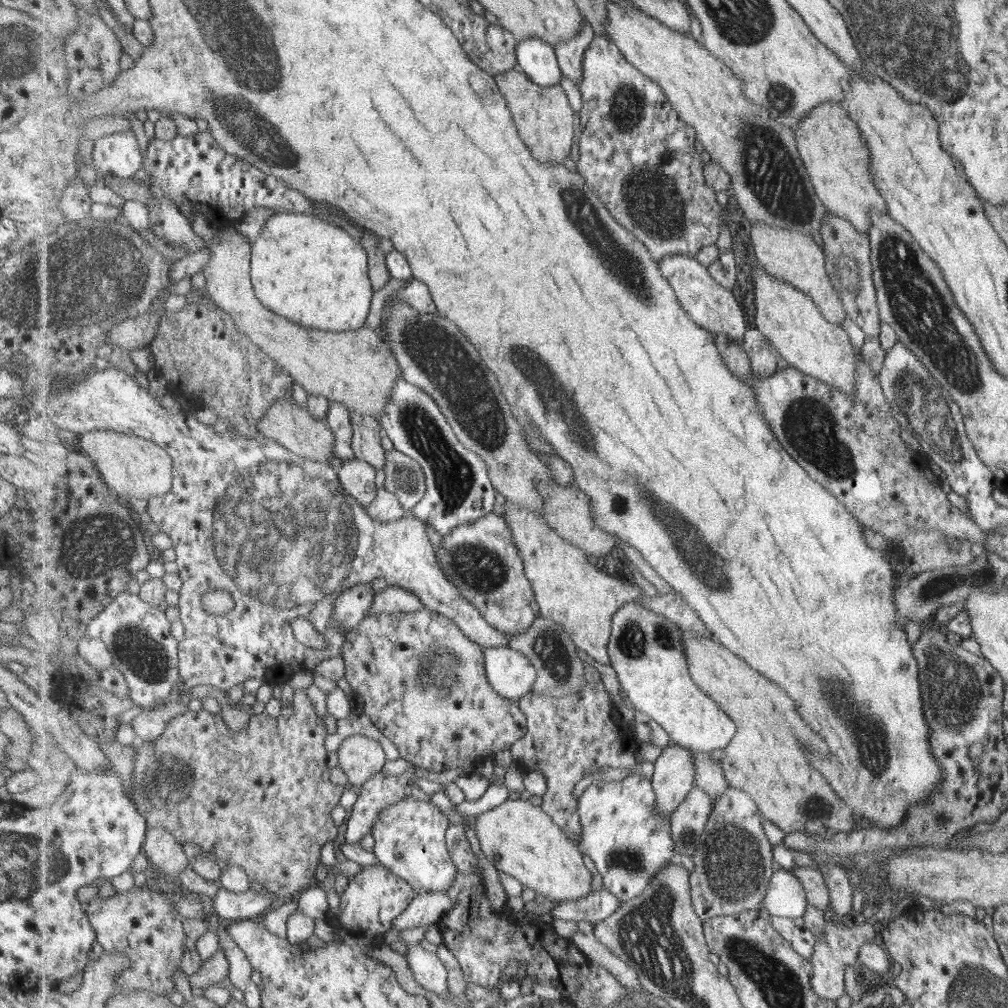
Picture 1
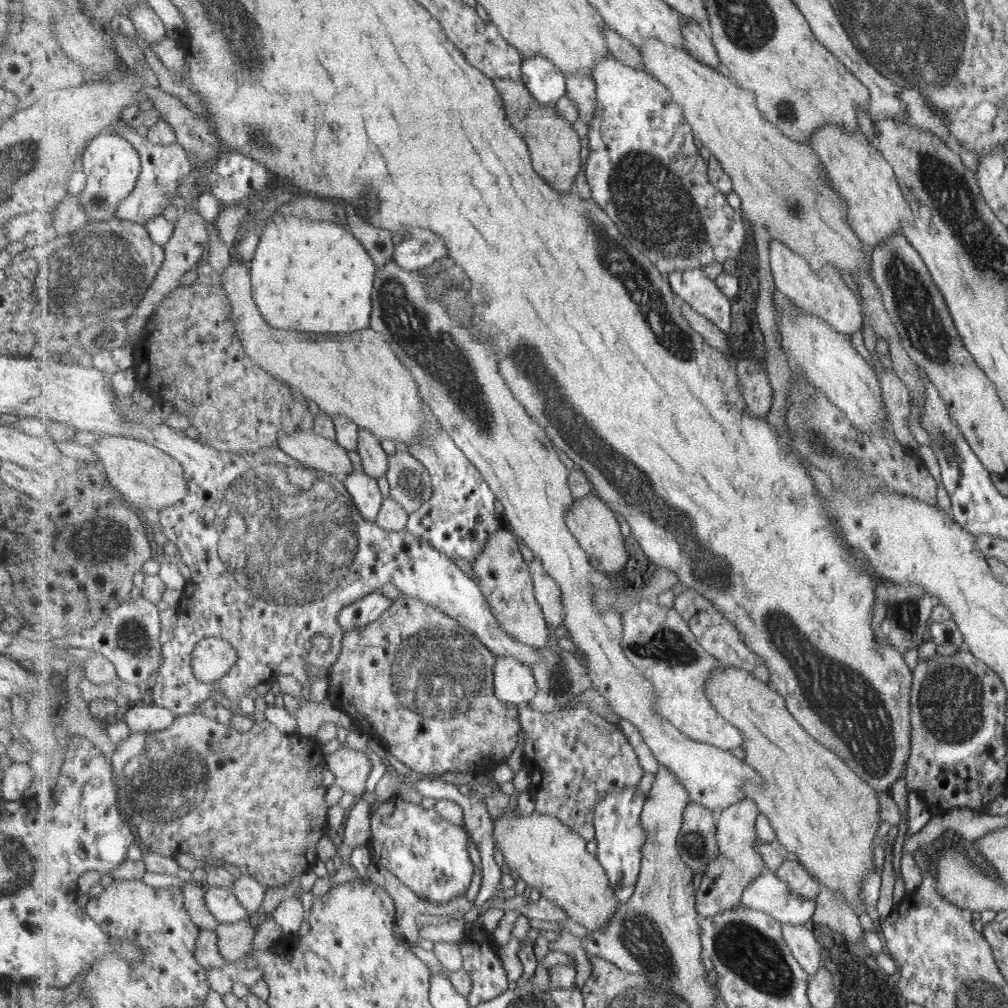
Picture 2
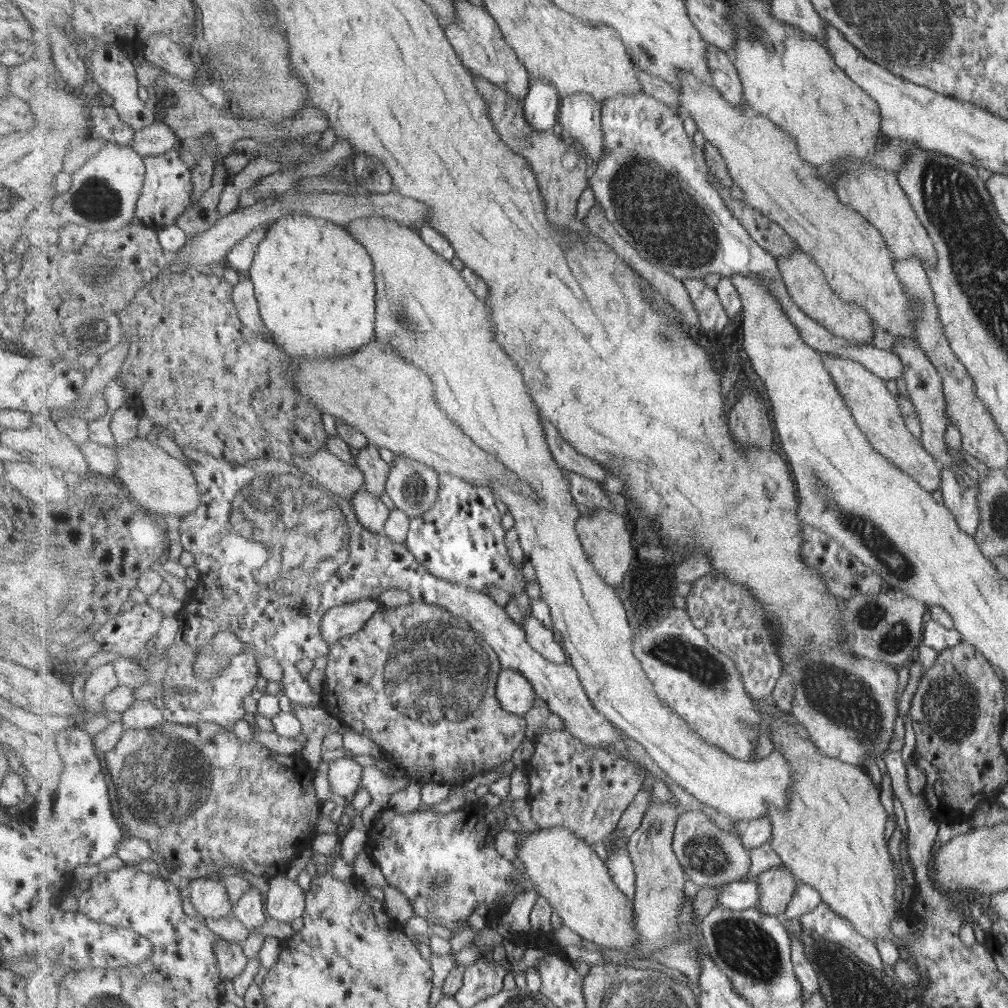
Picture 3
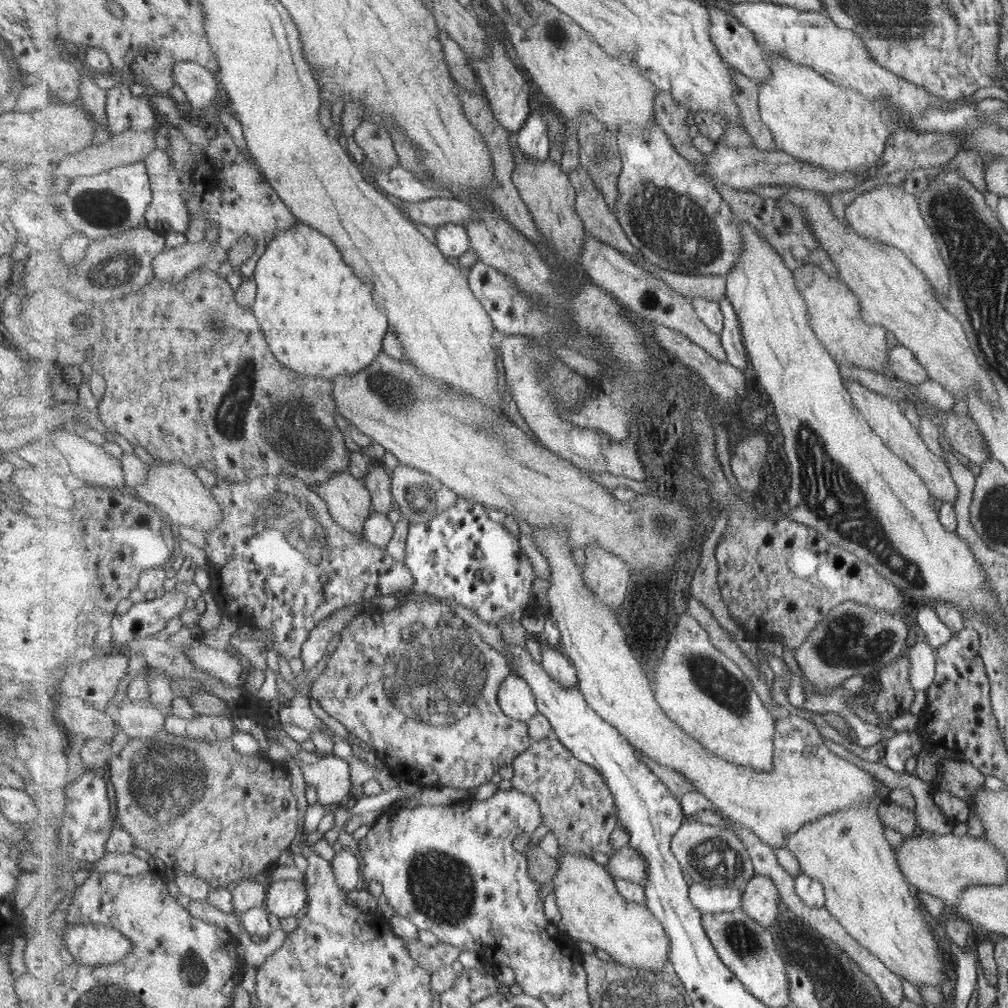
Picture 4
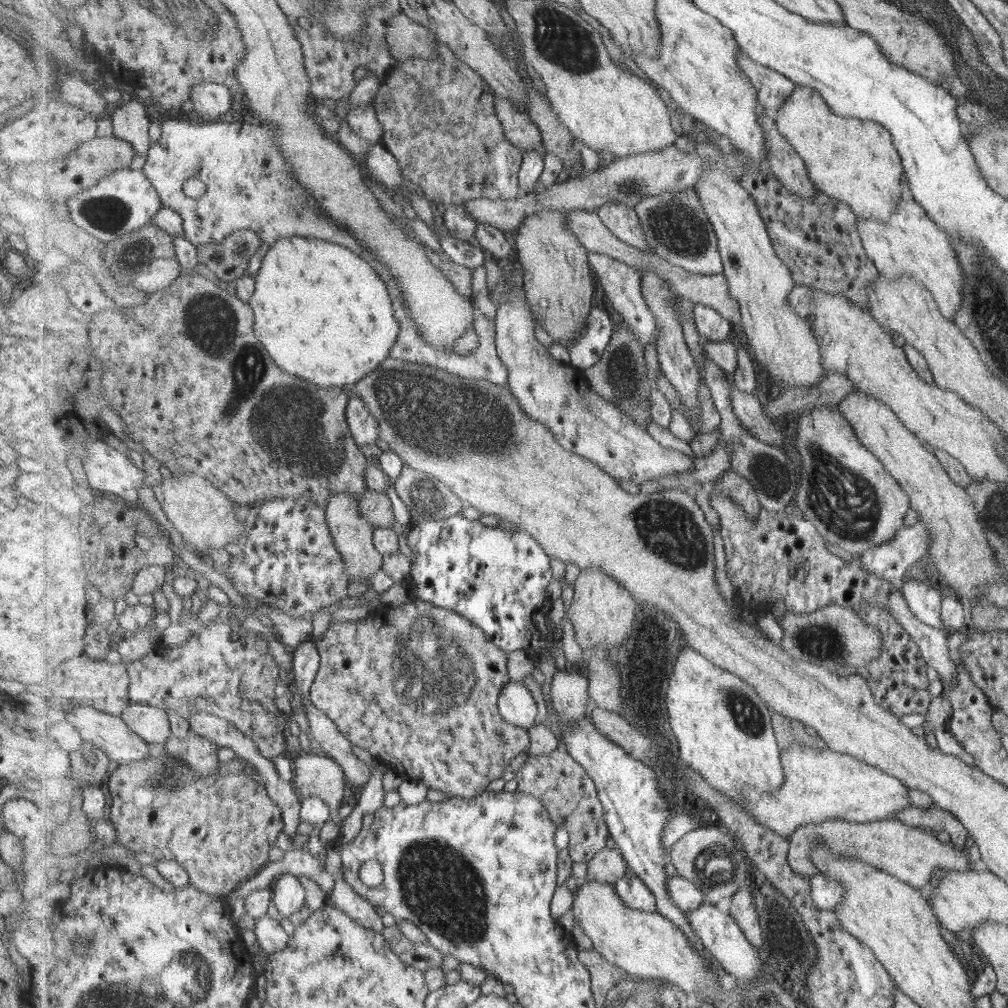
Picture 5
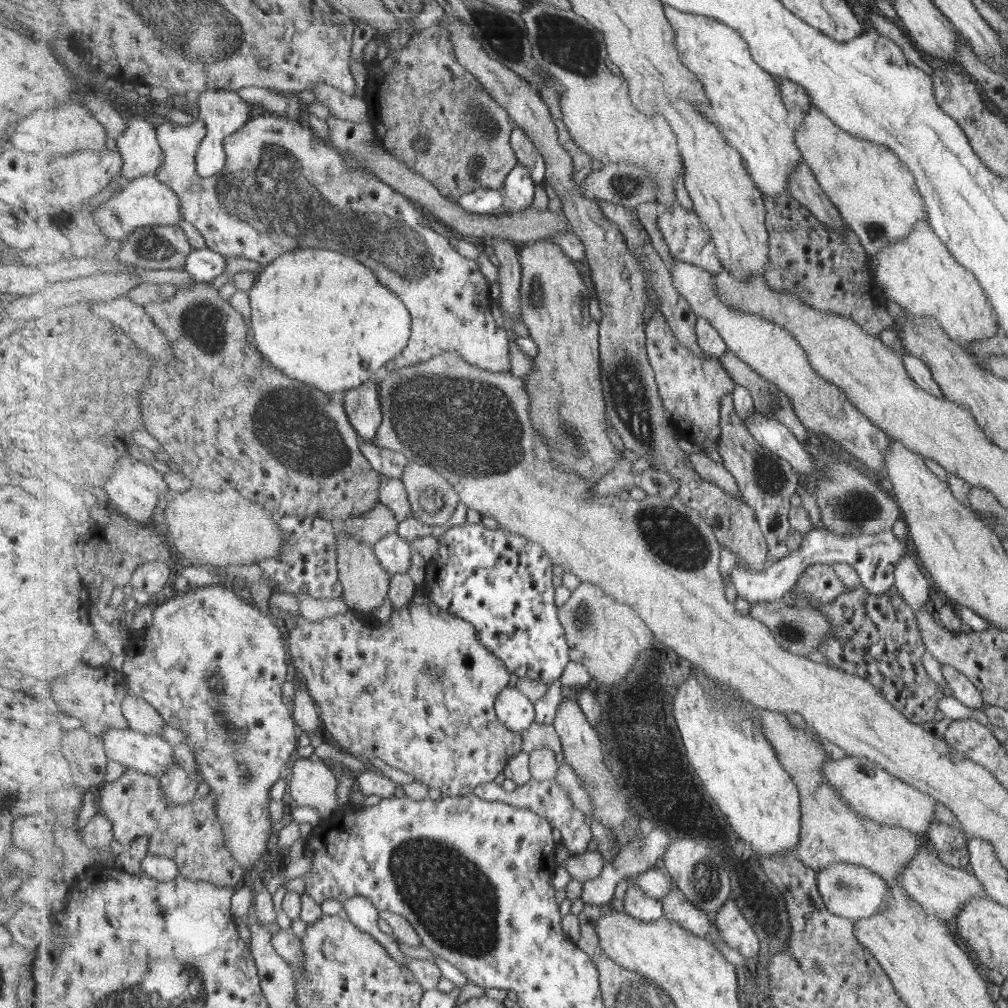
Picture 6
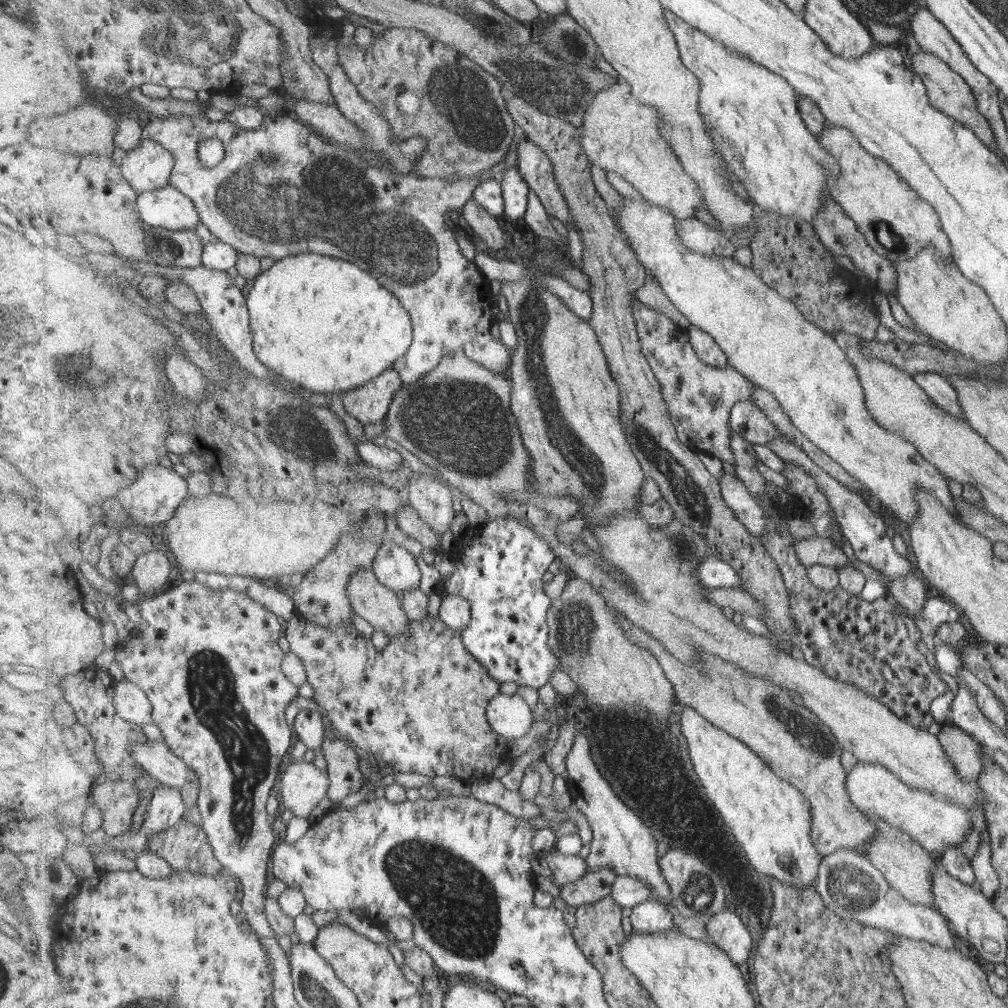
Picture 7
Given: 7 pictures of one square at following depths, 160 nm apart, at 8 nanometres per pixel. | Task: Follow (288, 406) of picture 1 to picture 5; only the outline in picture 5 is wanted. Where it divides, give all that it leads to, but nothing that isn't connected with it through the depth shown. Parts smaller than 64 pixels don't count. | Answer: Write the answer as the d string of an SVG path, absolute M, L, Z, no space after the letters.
M343 493L342 495L331 496L330 499L331 502L327 504L325 510L335 544L344 556L351 580L367 585L370 578L383 569L382 566L384 565L384 556L374 545L375 526L365 520L359 512L360 502L357 497L349 493Z

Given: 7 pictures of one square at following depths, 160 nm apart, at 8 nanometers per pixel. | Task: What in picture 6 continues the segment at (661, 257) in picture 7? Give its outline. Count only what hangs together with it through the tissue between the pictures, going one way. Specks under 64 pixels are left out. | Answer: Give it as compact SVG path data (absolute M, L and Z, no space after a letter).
M674 257L673 259L676 262L671 272L680 295L692 306L698 318L705 317L715 325L726 340L728 350L743 359L745 364L753 368L753 372L763 376L767 382L779 386L779 390L789 398L793 410L811 434L825 435L844 451L861 460L869 470L885 477L885 454L886 448L891 446L890 438L870 417L859 411L858 406L854 405L842 388L817 373L811 365L806 349L792 333L761 314L745 313L731 308L730 304L722 301L722 296L718 296L714 285L715 273L697 264L681 262Z

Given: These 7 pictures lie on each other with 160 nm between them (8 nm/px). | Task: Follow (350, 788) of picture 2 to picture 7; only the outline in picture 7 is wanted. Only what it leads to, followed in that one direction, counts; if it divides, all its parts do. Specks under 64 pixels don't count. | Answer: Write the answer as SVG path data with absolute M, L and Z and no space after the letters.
M298 760L292 762L283 771L280 779L280 796L282 809L292 810L294 816L309 817L313 811L326 799L331 781L328 771L321 772L312 762Z

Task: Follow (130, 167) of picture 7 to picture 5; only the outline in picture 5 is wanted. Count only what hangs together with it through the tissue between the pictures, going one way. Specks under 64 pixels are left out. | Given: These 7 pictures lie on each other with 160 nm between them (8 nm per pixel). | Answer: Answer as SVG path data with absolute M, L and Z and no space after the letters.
M125 98L121 107L110 116L113 136L129 141L136 154L145 154L149 150L149 116L141 101Z

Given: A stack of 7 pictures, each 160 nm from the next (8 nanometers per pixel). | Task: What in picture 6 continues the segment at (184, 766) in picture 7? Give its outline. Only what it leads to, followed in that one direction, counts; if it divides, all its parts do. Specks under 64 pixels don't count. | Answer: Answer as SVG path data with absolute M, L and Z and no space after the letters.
M107 729L101 736L105 754L126 768L163 776L175 762L173 747L161 735L126 729Z

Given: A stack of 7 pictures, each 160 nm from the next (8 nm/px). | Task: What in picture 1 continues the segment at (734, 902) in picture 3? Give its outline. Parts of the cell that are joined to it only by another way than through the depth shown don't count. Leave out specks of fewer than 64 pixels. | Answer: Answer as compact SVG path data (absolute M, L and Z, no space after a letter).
M785 869L776 871L765 895L764 912L776 918L801 919L807 910L807 904L807 892L799 878Z

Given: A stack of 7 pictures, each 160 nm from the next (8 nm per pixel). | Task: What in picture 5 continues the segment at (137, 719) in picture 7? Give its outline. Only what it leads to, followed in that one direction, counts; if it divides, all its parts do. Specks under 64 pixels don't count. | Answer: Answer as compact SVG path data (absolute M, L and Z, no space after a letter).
M131 702L119 717L135 734L153 746L160 748L170 739L171 726L161 708Z

